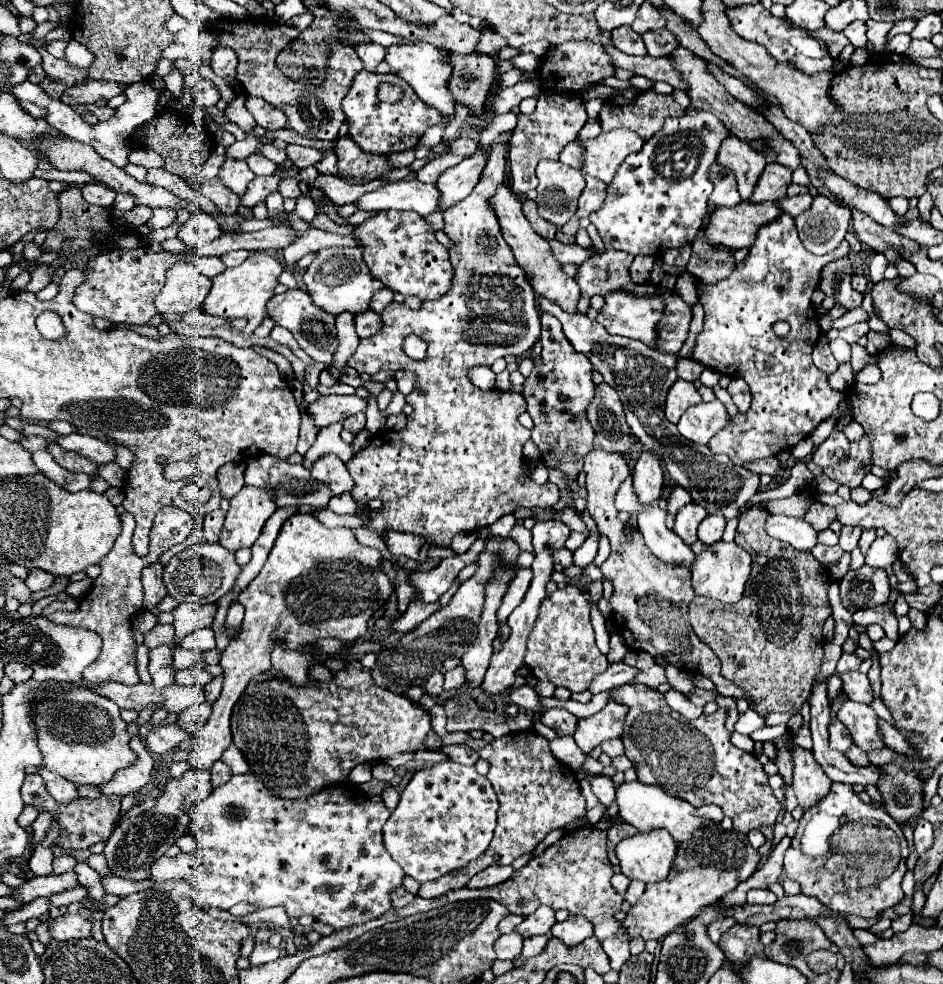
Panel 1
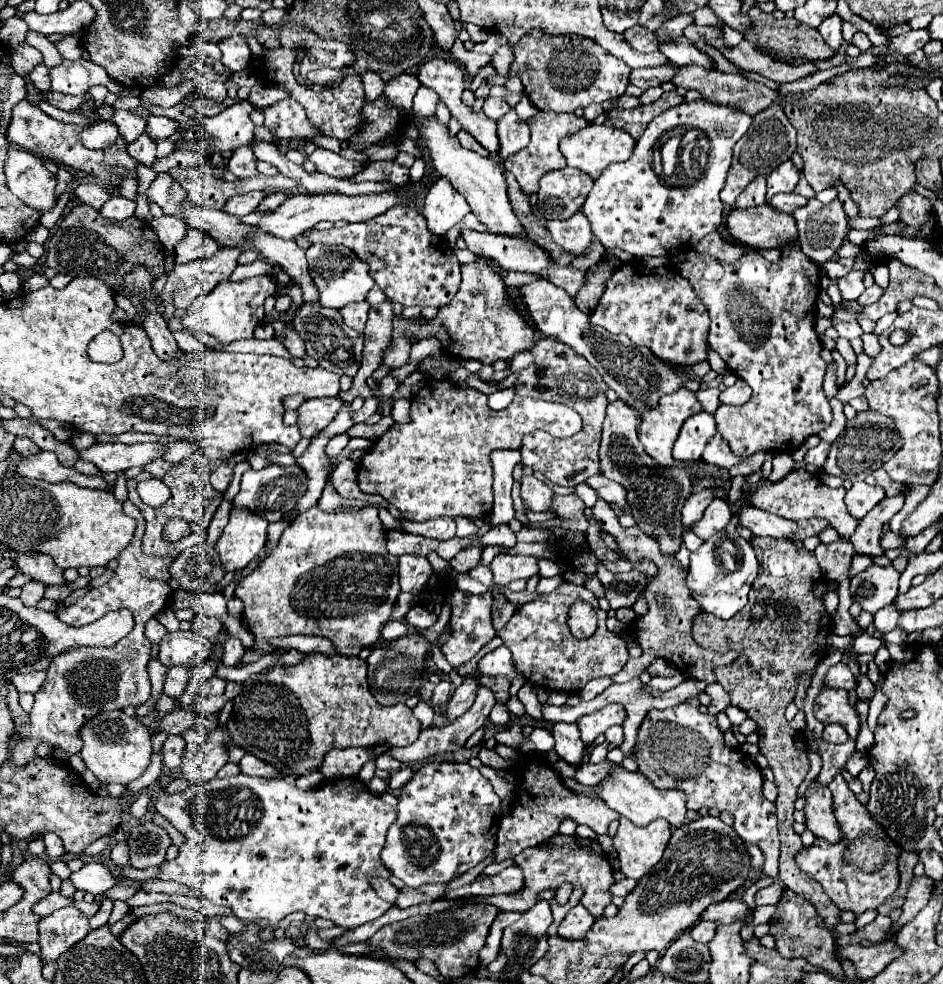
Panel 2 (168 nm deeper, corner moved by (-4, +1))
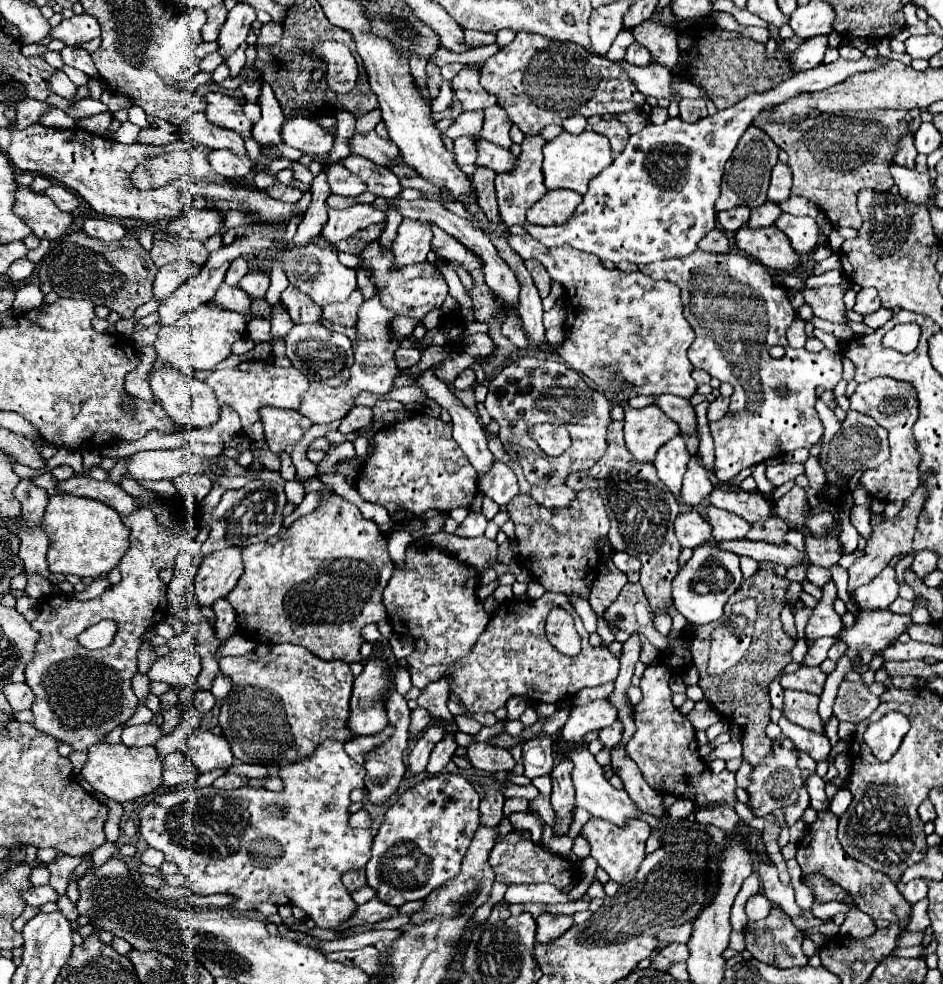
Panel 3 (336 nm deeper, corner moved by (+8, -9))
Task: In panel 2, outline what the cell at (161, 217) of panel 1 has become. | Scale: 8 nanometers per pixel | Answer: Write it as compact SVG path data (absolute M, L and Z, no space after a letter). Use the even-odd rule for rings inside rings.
M163 216L163 218L155 218L151 222L151 228L157 232L159 242L163 244L165 251L165 271L167 276L174 268L174 250L175 244L187 234L187 224L183 224L181 220L173 218L173 216Z

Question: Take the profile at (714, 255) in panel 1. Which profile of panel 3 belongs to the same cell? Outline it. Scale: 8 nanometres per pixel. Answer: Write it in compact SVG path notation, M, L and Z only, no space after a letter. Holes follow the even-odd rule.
M713 228L701 242L699 248L705 252L717 252L717 254L727 254L729 252L729 240L723 234L723 230Z

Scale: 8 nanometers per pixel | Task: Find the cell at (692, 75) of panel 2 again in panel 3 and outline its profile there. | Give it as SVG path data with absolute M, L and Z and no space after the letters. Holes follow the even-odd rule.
M775 106L763 108L763 110L755 116L753 124L755 124L757 128L763 128L767 134L771 134L773 142L775 142L777 146L781 146L781 150L785 150L785 152L789 154L789 168L791 168L791 172L793 172L793 194L797 194L797 196L805 196L805 198L809 198L811 202L815 202L815 204L827 214L827 218L831 220L831 224L837 224L837 226L851 226L851 228L861 228L861 214L857 212L857 194L859 194L863 188L871 188L871 190L877 190L877 192L889 192L889 188L893 186L893 176L891 176L891 172L889 172L887 168L893 164L893 156L895 156L895 152L897 152L897 148L899 148L901 138L913 134L911 128L909 128L909 124L911 124L911 120L913 120L911 114L909 114L909 110L869 110L869 112L853 112L853 114L829 114L829 112L823 112L823 114L815 116L815 118L805 116L805 118L793 118L793 120L773 122L773 120L771 120L773 108L775 108Z

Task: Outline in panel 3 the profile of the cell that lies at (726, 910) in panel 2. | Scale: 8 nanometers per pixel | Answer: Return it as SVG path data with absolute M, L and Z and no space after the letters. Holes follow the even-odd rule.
M681 924L681 926L671 926L671 928L665 928L657 934L659 942L665 946L665 944L671 944L671 942L689 942L693 934L693 924Z

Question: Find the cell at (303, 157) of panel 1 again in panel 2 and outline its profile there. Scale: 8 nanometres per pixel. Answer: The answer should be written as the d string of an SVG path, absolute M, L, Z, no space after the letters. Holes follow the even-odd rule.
M317 148L313 154L307 156L307 160L311 160L319 172L325 172L335 178L351 178L357 172L361 172L365 166L357 160L345 160L343 156L325 148Z

